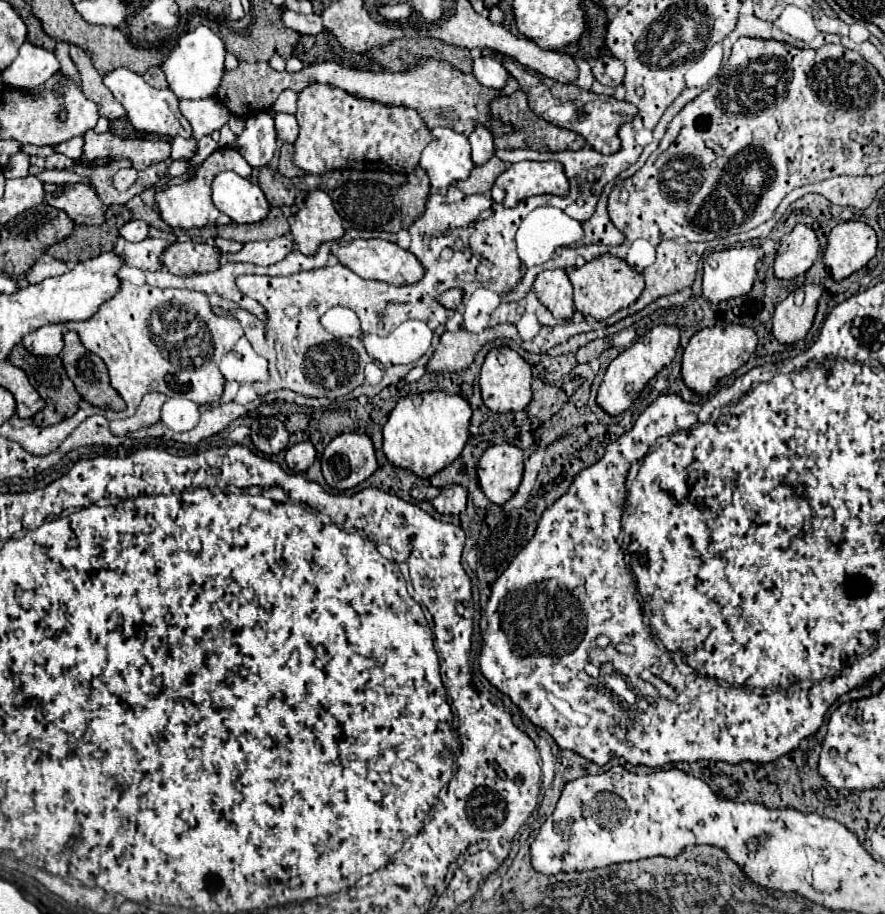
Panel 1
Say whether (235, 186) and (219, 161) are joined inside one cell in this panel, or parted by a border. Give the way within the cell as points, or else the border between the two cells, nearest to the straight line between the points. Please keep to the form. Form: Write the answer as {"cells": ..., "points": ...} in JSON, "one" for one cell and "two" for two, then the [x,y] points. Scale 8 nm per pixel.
{"cells":"two","points":[[232,222],[230,217],[221,213],[213,205],[211,183],[215,175],[228,170],[238,173],[241,177],[249,178]]}

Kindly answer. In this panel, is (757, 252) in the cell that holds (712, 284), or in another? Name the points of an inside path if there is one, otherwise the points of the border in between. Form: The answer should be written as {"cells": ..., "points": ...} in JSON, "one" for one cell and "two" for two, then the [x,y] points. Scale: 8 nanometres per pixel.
{"cells":"one","points":[[731,264]]}

